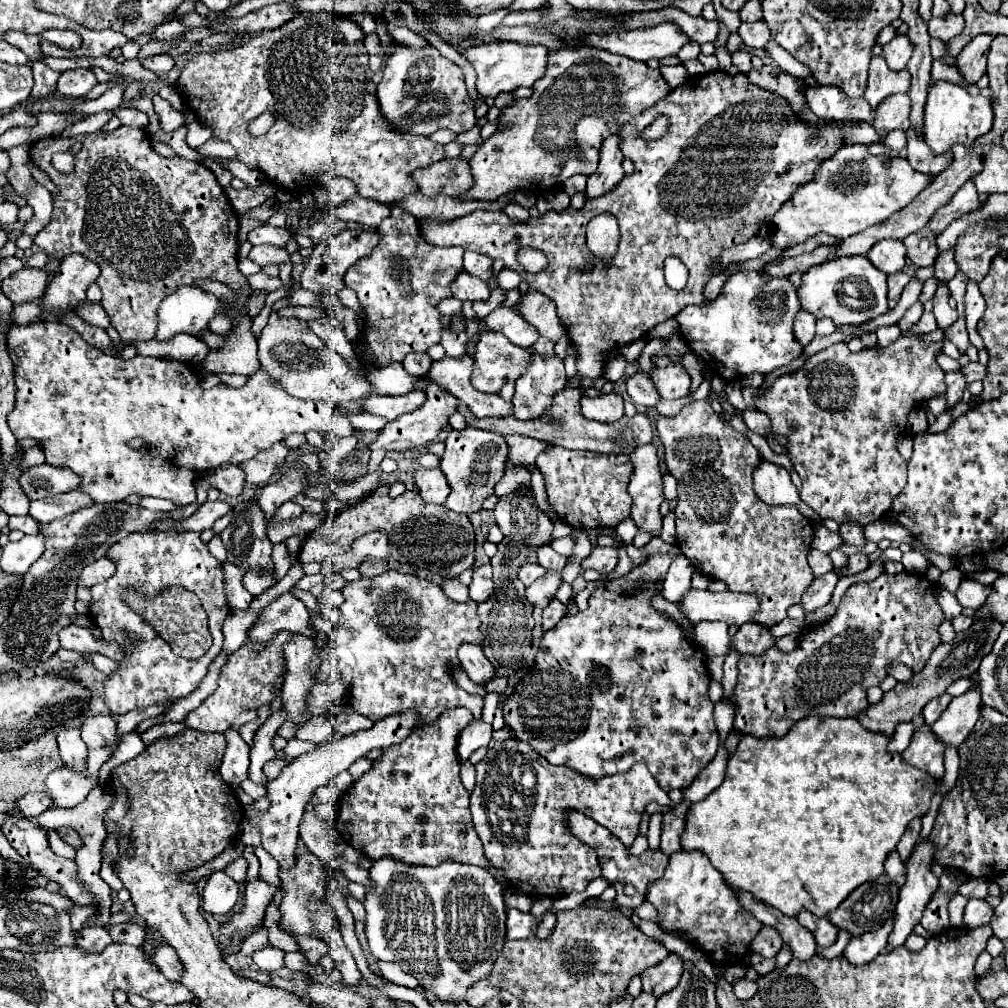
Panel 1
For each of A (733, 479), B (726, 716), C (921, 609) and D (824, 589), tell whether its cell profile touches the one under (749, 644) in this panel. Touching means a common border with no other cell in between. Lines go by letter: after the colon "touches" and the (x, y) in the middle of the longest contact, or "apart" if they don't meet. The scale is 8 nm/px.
A: touches (760, 625)
B: apart
C: touches (758, 654)
D: apart

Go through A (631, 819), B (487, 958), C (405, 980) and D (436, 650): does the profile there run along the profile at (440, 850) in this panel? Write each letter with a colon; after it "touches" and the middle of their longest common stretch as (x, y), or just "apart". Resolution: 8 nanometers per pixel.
A: touches (481, 841)
B: touches (440, 864)
C: apart
D: touches (446, 710)

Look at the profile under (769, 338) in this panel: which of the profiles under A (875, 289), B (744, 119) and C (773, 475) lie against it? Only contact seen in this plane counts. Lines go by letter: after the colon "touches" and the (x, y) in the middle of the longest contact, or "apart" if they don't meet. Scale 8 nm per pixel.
A: touches (798, 299)
B: touches (689, 305)
C: apart

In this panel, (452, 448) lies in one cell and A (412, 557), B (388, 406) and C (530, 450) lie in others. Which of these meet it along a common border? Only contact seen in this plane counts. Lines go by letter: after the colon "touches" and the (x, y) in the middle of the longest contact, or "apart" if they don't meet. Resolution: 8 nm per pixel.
A: touches (453, 511)
B: apart
C: touches (507, 451)

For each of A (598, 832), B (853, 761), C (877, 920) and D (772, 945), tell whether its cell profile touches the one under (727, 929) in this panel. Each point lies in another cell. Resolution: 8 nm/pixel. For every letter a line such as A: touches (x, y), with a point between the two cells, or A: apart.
A: touches (659, 877)
B: touches (713, 866)
C: apart
D: touches (755, 937)

